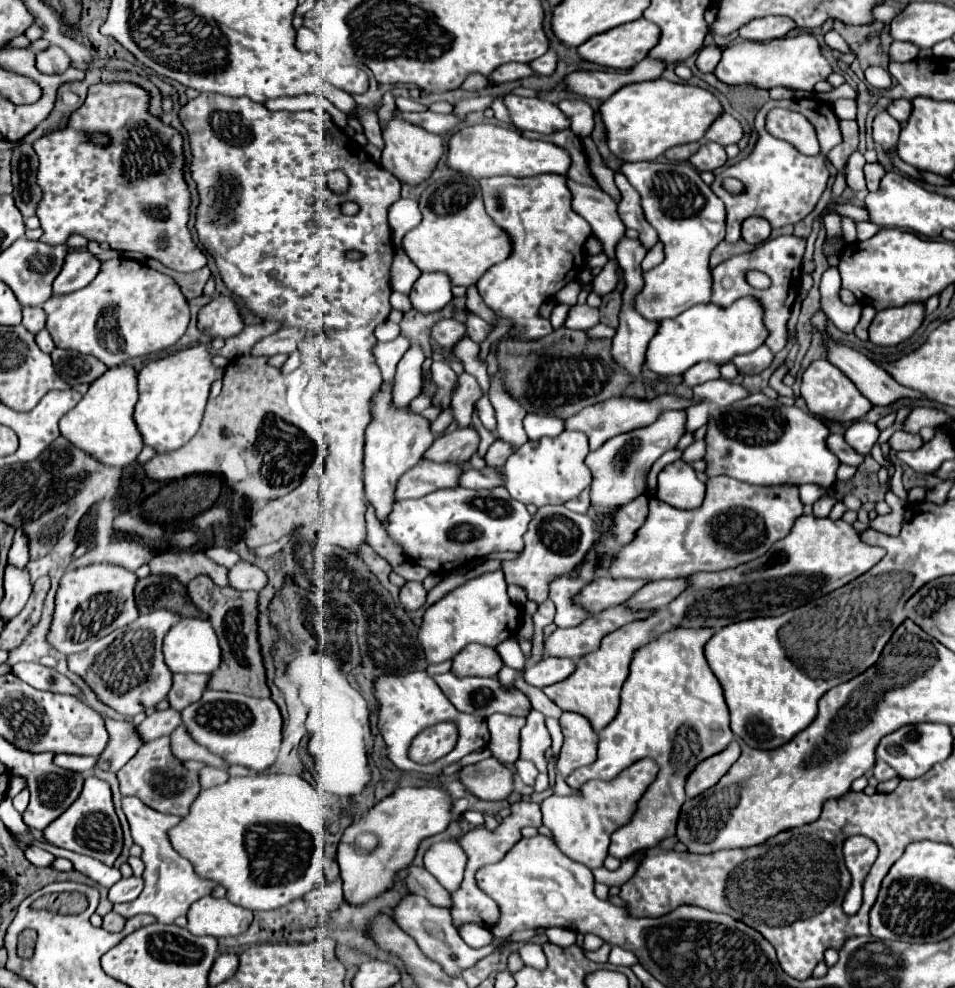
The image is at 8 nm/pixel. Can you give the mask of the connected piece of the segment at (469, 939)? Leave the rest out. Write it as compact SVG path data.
M462 925L460 935L466 943L470 943L472 947L486 947L492 943L494 935L490 933L490 929L482 929L478 925Z

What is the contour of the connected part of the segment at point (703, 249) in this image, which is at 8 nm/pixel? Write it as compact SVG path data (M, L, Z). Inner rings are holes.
M622 163L620 171L640 193L644 217L656 229L665 251L665 259L658 267L642 273L644 287L634 299L636 311L648 321L662 321L680 315L692 305L708 303L712 297L710 251L726 233L722 199L712 193L690 163Z

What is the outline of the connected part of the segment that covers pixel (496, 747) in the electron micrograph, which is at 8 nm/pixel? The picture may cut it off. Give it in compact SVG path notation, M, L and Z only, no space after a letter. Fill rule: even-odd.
M494 713L488 721L492 755L506 767L512 767L520 757L520 729L526 723L526 717L514 717L504 713Z

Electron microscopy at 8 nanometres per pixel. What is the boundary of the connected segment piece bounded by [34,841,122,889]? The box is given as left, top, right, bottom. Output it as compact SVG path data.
M36 841L34 845L50 851L50 853L56 855L56 857L66 857L66 859L70 859L70 861L74 863L74 869L76 869L76 871L92 877L92 881L96 881L98 885L102 885L102 887L106 887L106 889L112 887L116 881L122 879L122 875L120 875L120 871L118 871L116 867L108 867L108 865L104 865L104 863L92 859L92 857L78 855L78 853L72 853L72 851L66 851L66 849L58 849L56 846L38 841Z

